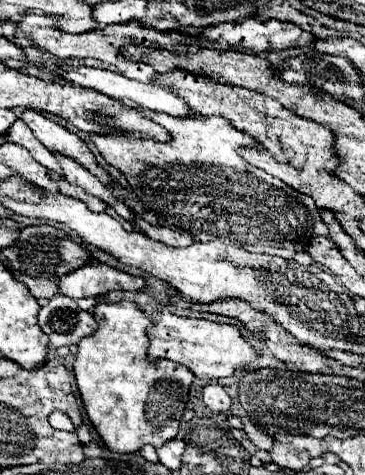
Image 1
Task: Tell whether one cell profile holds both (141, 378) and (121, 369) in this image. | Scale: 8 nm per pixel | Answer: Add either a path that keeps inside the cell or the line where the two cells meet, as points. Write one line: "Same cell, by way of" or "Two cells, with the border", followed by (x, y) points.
Same cell, by way of (130, 372)

